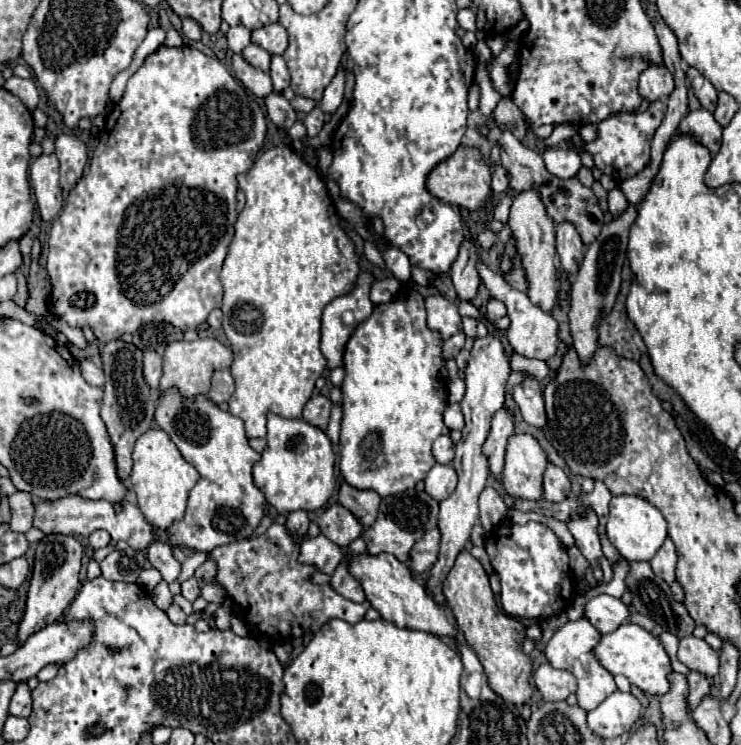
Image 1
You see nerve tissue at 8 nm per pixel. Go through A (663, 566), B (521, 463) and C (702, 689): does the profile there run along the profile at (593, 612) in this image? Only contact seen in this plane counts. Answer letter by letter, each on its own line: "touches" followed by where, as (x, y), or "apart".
A: apart
B: apart
C: apart

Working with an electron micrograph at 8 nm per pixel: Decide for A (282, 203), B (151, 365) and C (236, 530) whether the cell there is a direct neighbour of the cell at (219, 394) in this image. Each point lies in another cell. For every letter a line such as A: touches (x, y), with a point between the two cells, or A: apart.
A: touches (234, 383)
B: apart
C: touches (212, 399)

